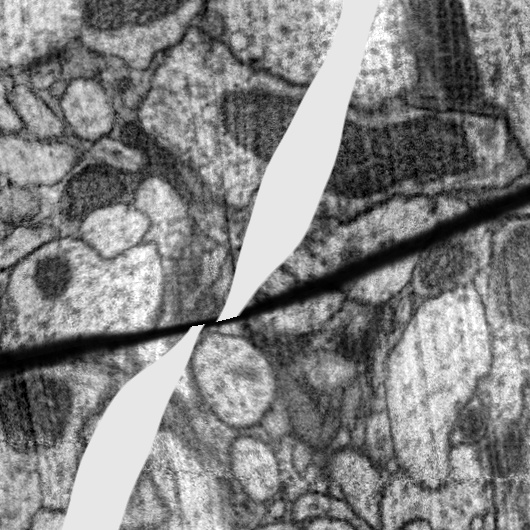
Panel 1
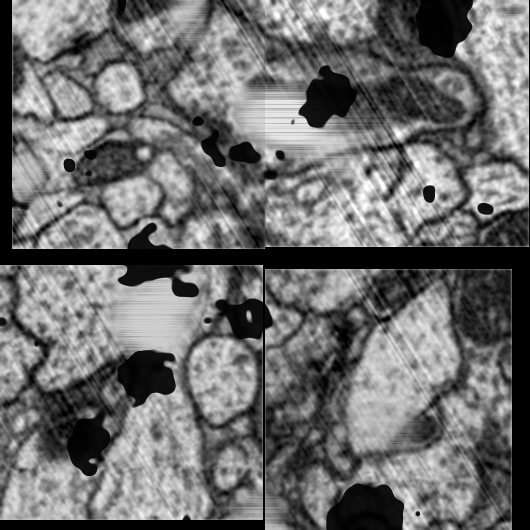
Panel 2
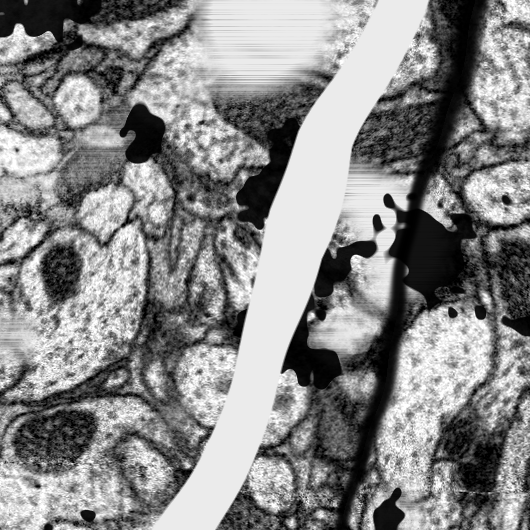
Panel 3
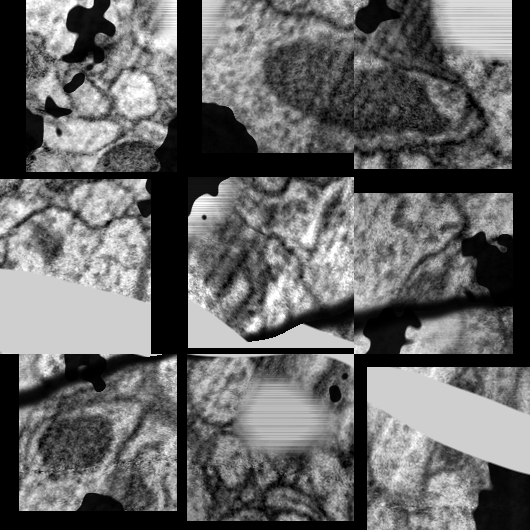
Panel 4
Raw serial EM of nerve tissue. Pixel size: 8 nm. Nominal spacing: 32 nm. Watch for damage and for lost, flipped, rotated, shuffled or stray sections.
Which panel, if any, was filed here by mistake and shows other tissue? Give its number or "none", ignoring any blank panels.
none

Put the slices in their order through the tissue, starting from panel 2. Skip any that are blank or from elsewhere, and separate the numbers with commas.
2, 4, 1, 3

